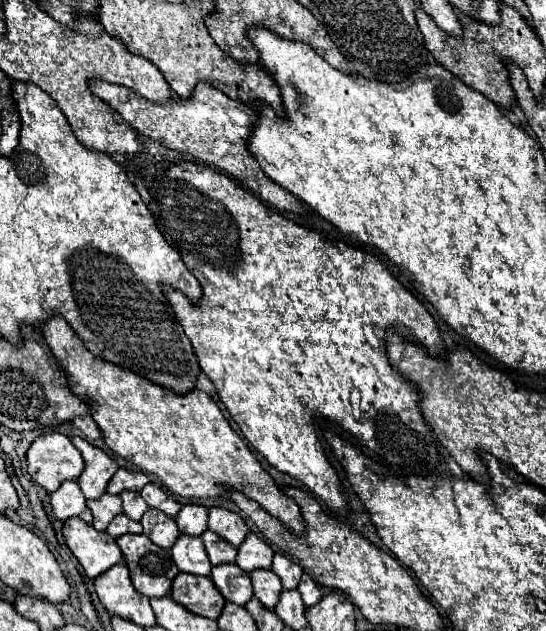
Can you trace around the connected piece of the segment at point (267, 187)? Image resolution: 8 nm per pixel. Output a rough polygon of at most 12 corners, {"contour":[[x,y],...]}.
{"contour":[[90,81],[140,135],[216,167],[270,207],[310,211],[248,153],[258,113],[198,83],[150,103]]}

